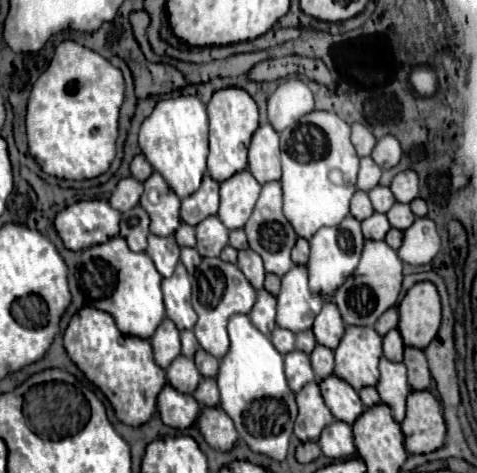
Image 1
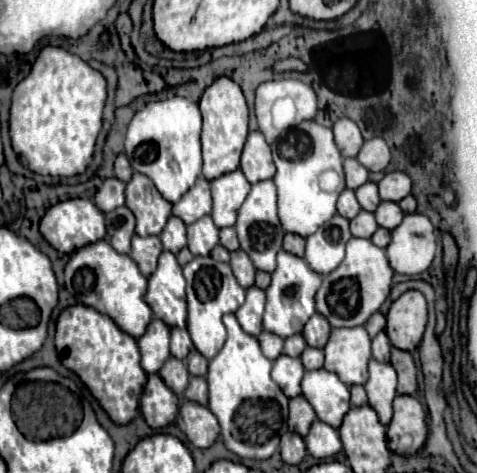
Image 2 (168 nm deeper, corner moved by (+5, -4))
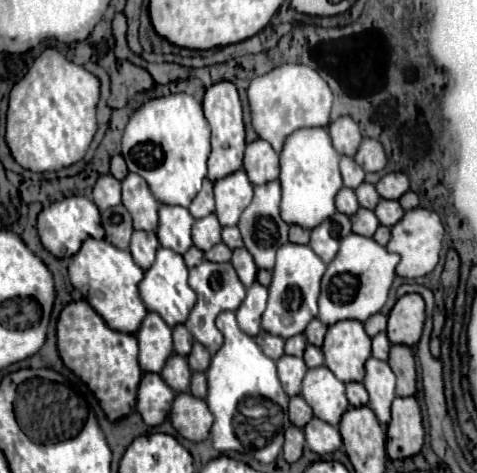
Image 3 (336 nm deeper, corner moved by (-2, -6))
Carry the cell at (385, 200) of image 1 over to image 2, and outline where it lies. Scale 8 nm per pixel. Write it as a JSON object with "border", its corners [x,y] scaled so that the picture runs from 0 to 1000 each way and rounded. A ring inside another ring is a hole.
{"border":[[[767,385],[746,402],[746,419],[755,427],[755,436],[771,448],[784,448],[788,436],[797,431],[797,410],[792,410],[792,393],[784,385]]]}

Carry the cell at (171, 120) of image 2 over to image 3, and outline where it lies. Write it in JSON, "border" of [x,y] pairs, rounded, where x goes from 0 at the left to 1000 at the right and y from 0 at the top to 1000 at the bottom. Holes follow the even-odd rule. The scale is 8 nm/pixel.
{"border":[[[358,199],[312,211],[275,245],[254,296],[254,326],[270,364],[300,372],[338,431],[392,440],[434,372],[438,283],[442,275],[421,220],[396,199]]]}

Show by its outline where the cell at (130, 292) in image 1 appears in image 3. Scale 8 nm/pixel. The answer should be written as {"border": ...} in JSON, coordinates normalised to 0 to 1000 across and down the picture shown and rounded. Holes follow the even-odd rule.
{"border":[[[182,503],[166,537],[157,537],[145,558],[145,592],[170,617],[174,634],[187,638],[237,698],[266,706],[287,706],[308,668],[308,651],[291,630],[291,596],[300,592],[300,579],[304,575],[279,554],[275,533],[249,529],[233,512],[199,503]]]}

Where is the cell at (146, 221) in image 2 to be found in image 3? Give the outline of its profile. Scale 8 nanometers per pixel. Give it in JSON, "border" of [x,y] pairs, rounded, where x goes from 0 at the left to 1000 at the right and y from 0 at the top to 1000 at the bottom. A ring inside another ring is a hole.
{"border":[[[266,368],[254,393],[258,436],[275,448],[283,486],[325,486],[333,478],[333,427],[317,410],[312,389],[291,368]]]}

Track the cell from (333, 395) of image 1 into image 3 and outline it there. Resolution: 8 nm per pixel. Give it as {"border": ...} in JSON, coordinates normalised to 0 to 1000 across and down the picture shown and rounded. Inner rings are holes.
{"border":[[[681,774],[652,778],[644,786],[644,799],[635,799],[631,837],[656,863],[656,875],[694,901],[711,901],[715,879],[732,863],[723,812]]]}

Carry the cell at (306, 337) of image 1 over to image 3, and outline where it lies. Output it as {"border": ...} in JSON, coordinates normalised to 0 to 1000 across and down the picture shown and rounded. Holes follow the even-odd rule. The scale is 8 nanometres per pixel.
{"border":[[[623,706],[623,710],[614,710],[614,715],[606,715],[606,719],[597,723],[597,748],[610,748],[610,753],[635,753],[639,732],[644,732],[639,706]]]}

